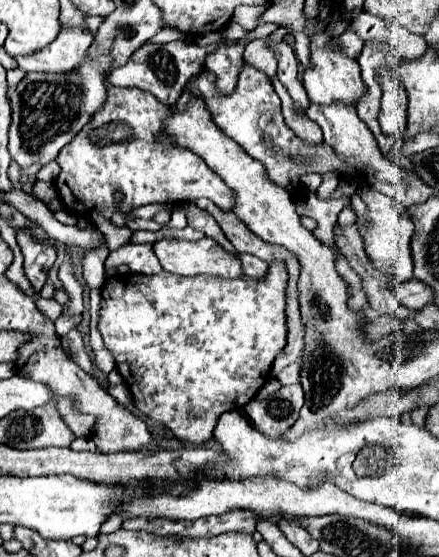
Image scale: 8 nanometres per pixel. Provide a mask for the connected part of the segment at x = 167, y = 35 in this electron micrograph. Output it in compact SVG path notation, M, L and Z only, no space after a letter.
M163 28L155 38L151 38L151 42L155 44L167 44L167 42L173 42L173 40L183 40L185 34L181 30L173 30L173 28Z

